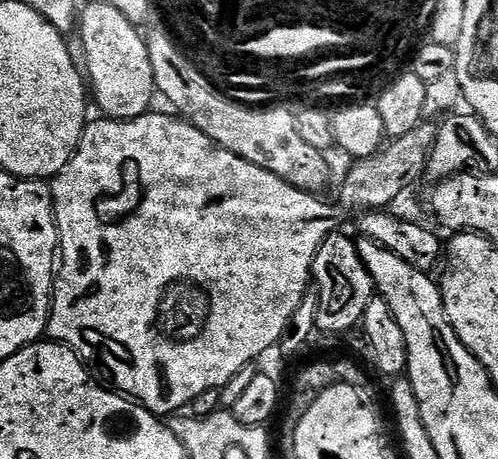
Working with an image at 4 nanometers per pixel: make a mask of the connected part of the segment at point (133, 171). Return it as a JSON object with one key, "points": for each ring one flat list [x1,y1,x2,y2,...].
{"points":[[149,113,146,115,138,115,133,119,100,117,97,123,89,122,85,126,84,136,80,138,80,144,76,146,76,151,70,157,70,161,55,175,50,183,52,188,52,207,56,210,56,232,60,234,58,270,52,284,52,313,48,316,48,331,50,332,51,338,68,344,77,355,83,357,85,360,91,361,93,359,117,383,115,386,121,392,127,393,129,396,137,395,137,397,132,397,139,400,143,406,149,409,155,409,160,413,165,413,164,411,170,410,171,407,182,406,187,399,188,402,195,400,196,396,202,394,207,387,220,387,221,385,227,384,229,380,234,379,235,375,239,373,239,370,243,366,256,361,252,359,258,358,267,347,275,348,279,344,286,325,294,313,294,309,298,309,302,297,310,289,312,266,316,260,318,249,322,245,324,238,333,234,334,231,334,227,332,227,332,207,328,203,323,203,320,200,321,196,319,194,304,191,301,187,296,187,292,183,288,183,287,180,281,179,279,175,274,174,274,172,268,170,267,167,261,165,259,162,253,161,251,158,245,157,227,147,221,147,205,131,200,130,199,127,194,126,187,119,177,117,175,114,172,115,155,115,155,113]]}

